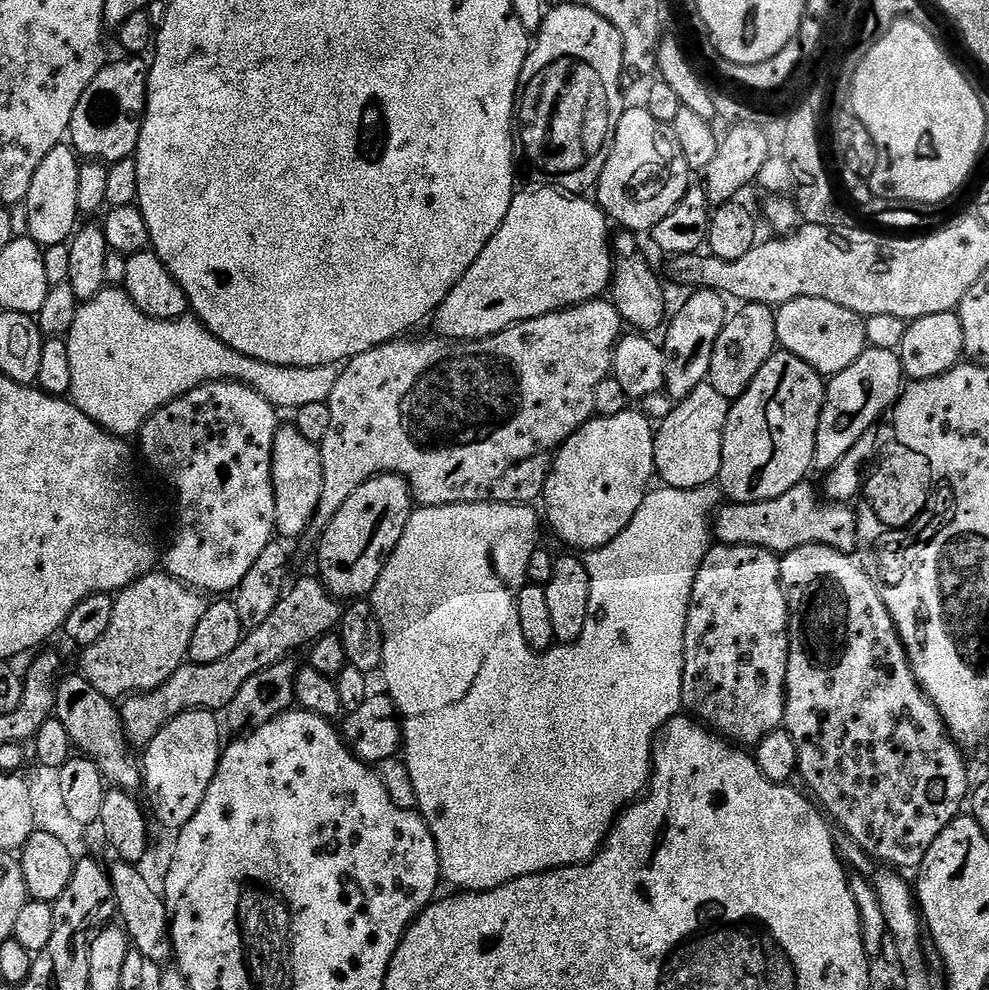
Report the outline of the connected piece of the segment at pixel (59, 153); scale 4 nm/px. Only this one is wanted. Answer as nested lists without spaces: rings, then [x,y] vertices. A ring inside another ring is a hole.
[[[64,142],[54,150],[50,150],[50,154],[46,154],[46,158],[42,158],[42,166],[38,166],[38,170],[34,174],[34,182],[30,182],[30,190],[26,201],[29,208],[28,235],[32,237],[34,243],[44,248],[68,244],[77,231],[78,223],[76,224],[76,220],[81,219],[78,210],[78,174],[80,173],[80,166],[81,161],[78,159],[77,153]]]

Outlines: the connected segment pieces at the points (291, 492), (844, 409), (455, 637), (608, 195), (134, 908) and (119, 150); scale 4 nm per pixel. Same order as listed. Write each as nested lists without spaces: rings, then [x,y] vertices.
[[[295,423],[277,427],[274,438],[274,450],[272,451],[272,485],[274,486],[274,498],[276,499],[276,530],[285,541],[292,542],[295,536],[303,537],[312,525],[318,510],[318,498],[322,498],[322,458],[320,446],[309,442],[298,434]]]
[[[871,346],[864,349],[854,366],[846,366],[846,370],[831,377],[826,384],[822,418],[818,422],[815,467],[827,470],[842,462],[850,446],[854,446],[862,434],[877,427],[876,419],[895,405],[905,387],[906,377],[899,351],[878,350]]]
[[[716,486],[690,489],[659,487],[653,487],[649,491],[642,502],[642,506],[638,506],[638,514],[634,514],[634,518],[630,518],[630,526],[626,526],[626,530],[622,530],[622,534],[618,534],[618,538],[614,538],[614,542],[610,542],[601,548],[595,548],[590,553],[591,555],[587,557],[588,573],[592,579],[592,597],[590,598],[592,615],[588,617],[586,630],[582,630],[580,639],[575,642],[557,643],[550,651],[543,654],[536,652],[528,645],[526,638],[522,638],[522,622],[518,616],[518,606],[516,605],[518,593],[526,587],[530,558],[538,551],[535,514],[528,512],[525,516],[520,516],[516,520],[518,508],[515,504],[447,504],[446,506],[434,506],[433,508],[420,506],[410,514],[410,518],[406,522],[406,530],[402,534],[394,554],[390,554],[388,564],[382,570],[382,578],[378,578],[378,586],[374,586],[370,603],[384,631],[384,666],[382,677],[384,676],[385,682],[388,683],[388,688],[386,688],[387,695],[391,696],[393,702],[396,703],[396,710],[400,714],[404,729],[402,759],[405,766],[410,770],[410,778],[414,781],[416,806],[419,815],[423,816],[424,821],[428,823],[430,834],[438,846],[441,877],[447,883],[449,880],[456,887],[453,889],[463,890],[464,892],[488,892],[491,888],[500,888],[503,884],[508,884],[510,881],[517,880],[523,876],[537,876],[540,872],[554,872],[558,868],[570,868],[587,864],[597,852],[603,849],[606,837],[612,831],[612,826],[620,816],[620,813],[629,804],[641,799],[645,795],[652,779],[652,746],[656,742],[656,736],[660,733],[661,728],[681,711],[684,702],[682,698],[682,682],[684,681],[684,639],[686,638],[686,628],[688,626],[688,611],[692,606],[692,591],[698,578],[698,572],[708,554],[708,549],[713,547],[714,544],[714,524],[710,519],[710,512],[708,516],[708,508],[713,507],[712,509],[715,509],[722,500],[721,489]]]
[[[632,106],[625,107],[622,114],[622,122],[618,122],[618,130],[614,134],[614,146],[610,150],[610,158],[606,158],[606,166],[600,175],[600,182],[594,189],[594,199],[600,208],[603,210],[605,216],[609,221],[615,222],[616,220],[621,225],[621,229],[627,230],[633,234],[651,233],[654,226],[658,226],[658,222],[662,222],[662,218],[666,218],[666,214],[670,214],[678,206],[678,202],[682,202],[682,198],[688,193],[690,187],[690,169],[686,166],[686,158],[682,155],[682,146],[678,146],[678,138],[674,134],[671,124],[663,124],[653,114],[650,114],[646,107],[639,106],[639,108],[632,108]]]
[[[116,862],[108,868],[108,877],[114,886],[116,910],[122,927],[128,934],[131,947],[137,948],[143,954],[149,965],[164,964],[173,959],[172,937],[170,935],[170,921],[168,906],[164,903],[163,895],[140,873],[141,869],[135,864]]]
[[[140,54],[123,58],[125,60],[109,59],[94,82],[86,86],[82,98],[78,98],[70,129],[71,147],[81,157],[108,166],[127,160],[135,153],[144,125],[144,111],[148,108],[149,61]]]

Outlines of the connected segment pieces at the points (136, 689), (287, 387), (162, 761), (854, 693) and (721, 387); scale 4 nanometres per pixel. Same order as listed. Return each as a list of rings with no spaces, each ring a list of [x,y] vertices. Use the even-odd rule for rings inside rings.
[[[154,570],[117,593],[110,626],[98,642],[81,651],[79,673],[111,700],[151,692],[188,657],[194,629],[208,609],[207,599],[169,574]]]
[[[105,286],[93,300],[83,301],[76,309],[74,326],[70,326],[66,339],[68,341],[68,349],[70,350],[70,399],[72,403],[76,404],[78,410],[82,410],[82,414],[89,416],[95,424],[102,426],[107,432],[112,433],[112,435],[121,438],[135,437],[140,429],[144,427],[144,423],[159,408],[166,406],[172,400],[178,399],[182,394],[194,390],[198,386],[209,384],[212,380],[238,380],[240,383],[250,386],[254,390],[258,390],[258,394],[262,394],[262,398],[266,398],[266,402],[273,404],[277,410],[284,410],[284,408],[295,410],[302,406],[310,406],[313,402],[328,403],[330,394],[334,394],[334,382],[338,382],[338,378],[340,377],[340,368],[334,364],[295,368],[294,366],[282,366],[281,364],[267,364],[258,358],[250,358],[246,354],[242,354],[238,350],[226,346],[207,326],[195,318],[181,318],[178,320],[155,320],[154,318],[150,318],[146,314],[142,314],[142,310],[138,310],[138,306],[134,306],[134,302],[128,297],[123,287],[120,286]]]
[[[205,711],[183,712],[178,718],[174,718],[173,720],[171,720],[171,722],[167,724],[165,728],[163,728],[162,730],[158,730],[158,734],[154,737],[154,739],[152,739],[151,742],[149,742],[148,747],[143,749],[143,752],[142,752],[142,792],[145,792],[145,794],[148,795],[148,800],[146,799],[146,804],[147,804],[147,807],[150,809],[151,815],[154,817],[154,820],[155,820],[154,815],[156,815],[157,822],[160,823],[161,826],[164,828],[173,828],[173,830],[179,830],[179,829],[184,828],[186,826],[186,822],[190,822],[190,818],[194,818],[194,814],[198,814],[198,810],[202,806],[202,802],[206,798],[206,794],[208,793],[208,791],[210,790],[210,786],[214,782],[214,778],[216,777],[216,771],[218,770],[218,766],[220,765],[220,753],[222,751],[222,743],[220,744],[220,724],[218,721],[216,721],[216,719],[218,719],[218,716],[217,716],[217,713],[214,713],[214,712],[205,712]]]
[[[807,544],[806,546],[798,546],[798,550],[790,550],[789,552],[783,553],[782,559],[780,561],[780,577],[784,582],[784,591],[788,593],[788,606],[790,609],[790,620],[794,628],[794,635],[792,636],[792,654],[788,658],[788,708],[784,711],[784,722],[783,727],[787,729],[787,732],[793,736],[793,740],[797,746],[797,762],[798,776],[799,779],[802,778],[808,783],[807,791],[811,793],[814,797],[815,803],[819,805],[821,809],[835,823],[838,825],[840,823],[840,828],[865,852],[868,856],[873,856],[876,860],[881,860],[881,865],[891,866],[896,870],[905,870],[904,868],[912,868],[911,870],[919,869],[922,858],[926,858],[926,850],[930,850],[930,846],[934,846],[934,838],[938,838],[938,834],[942,834],[942,830],[946,830],[946,826],[952,820],[956,819],[957,816],[961,815],[963,806],[965,807],[966,801],[970,796],[970,784],[968,788],[968,764],[964,761],[965,753],[962,751],[959,744],[953,740],[950,733],[948,733],[948,727],[944,725],[944,720],[938,714],[936,707],[932,705],[932,700],[923,690],[920,689],[919,684],[916,682],[916,676],[912,673],[912,664],[908,661],[908,655],[904,649],[904,643],[900,641],[900,634],[896,629],[896,623],[886,602],[882,598],[880,593],[880,587],[877,586],[876,581],[872,579],[872,575],[868,573],[867,567],[859,559],[856,561],[857,557],[855,555],[849,554],[847,552],[839,552],[837,548],[831,548],[825,544]]]
[[[744,304],[729,315],[724,323],[722,334],[718,334],[718,342],[714,342],[714,350],[710,358],[710,370],[707,383],[722,394],[729,402],[735,402],[740,395],[754,382],[754,374],[766,366],[773,352],[777,351],[776,314],[766,304]]]

